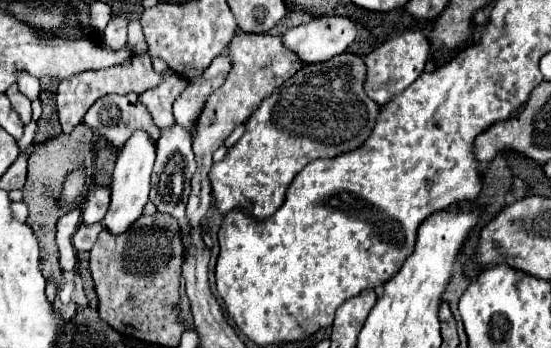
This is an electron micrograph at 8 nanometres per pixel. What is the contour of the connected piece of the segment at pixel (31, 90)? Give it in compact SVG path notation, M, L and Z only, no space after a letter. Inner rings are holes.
M25 71L19 73L17 77L19 77L19 79L17 79L19 91L21 91L27 99L33 99L33 101L35 101L35 99L39 97L39 91L41 91L39 79L35 79L35 77L31 77L31 75L25 75Z

